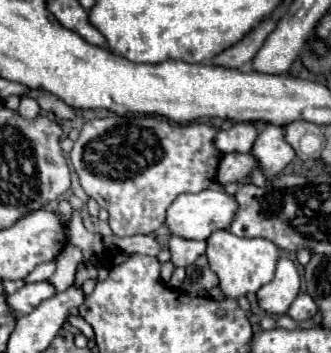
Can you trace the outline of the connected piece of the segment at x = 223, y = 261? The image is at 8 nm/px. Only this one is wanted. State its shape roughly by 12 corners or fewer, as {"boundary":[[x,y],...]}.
{"boundary":[[230,231],[208,237],[206,257],[226,297],[274,279],[280,249]]}

